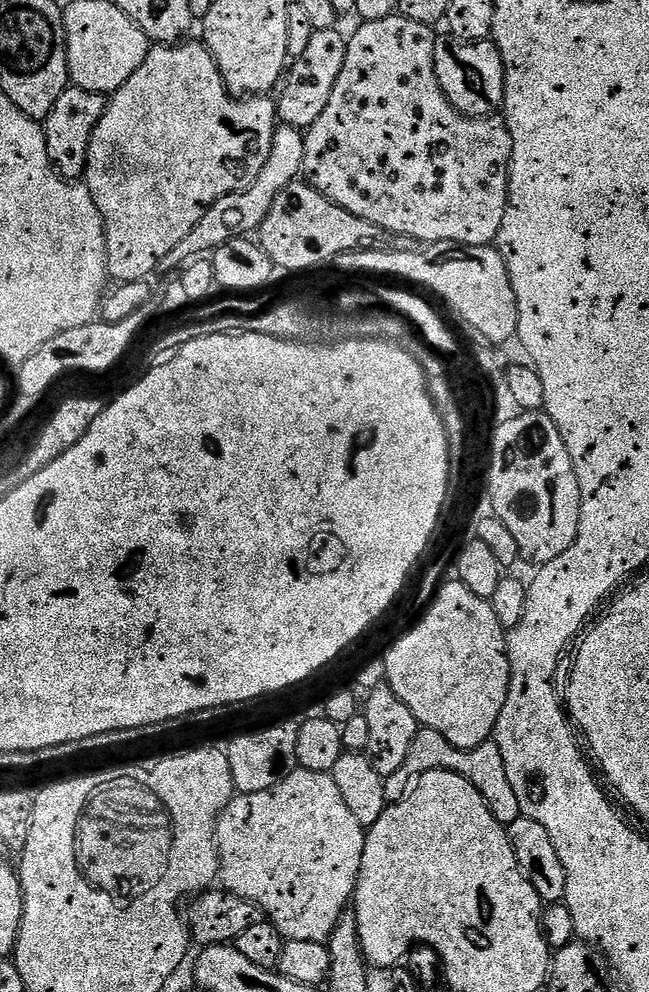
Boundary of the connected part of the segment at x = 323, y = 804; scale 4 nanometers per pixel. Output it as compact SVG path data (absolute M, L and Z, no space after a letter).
M297 767L278 786L258 794L236 794L216 824L223 887L260 907L285 940L327 944L334 926L349 911L362 866L366 830L346 807L334 778L327 772Z

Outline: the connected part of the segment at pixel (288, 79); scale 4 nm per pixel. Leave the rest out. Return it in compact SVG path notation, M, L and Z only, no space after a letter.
M331 28L313 32L306 51L294 57L279 85L276 115L281 125L306 130L314 126L314 122L318 122L322 110L330 106L330 94L334 94L334 86L338 83L338 74L342 74L342 66L346 66L347 49L345 33L340 33L340 30Z

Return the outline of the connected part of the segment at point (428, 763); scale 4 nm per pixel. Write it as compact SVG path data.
M421 727L410 746L410 754L406 754L406 762L402 762L402 767L398 769L398 774L384 777L388 803L402 802L412 791L420 776L430 770L450 770L454 774L462 774L462 778L466 778L466 782L470 782L470 786L474 786L474 790L478 790L482 798L486 798L486 806L490 806L494 818L498 818L498 822L502 825L512 824L522 815L518 797L514 795L514 786L510 786L510 777L506 775L502 750L498 750L495 739L490 739L477 748L459 748L446 742L446 738L438 734L438 730Z

